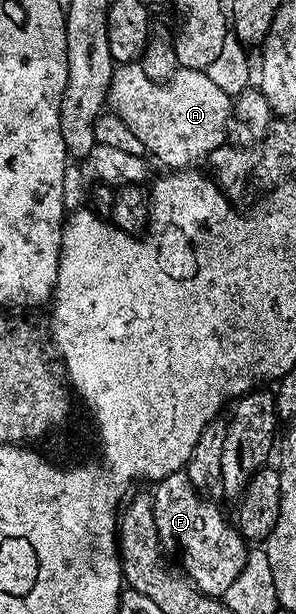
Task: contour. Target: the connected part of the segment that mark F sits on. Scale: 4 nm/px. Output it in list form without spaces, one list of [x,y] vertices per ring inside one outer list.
[[[183,470],[162,476],[160,480],[154,481],[152,488],[155,489],[149,493],[149,499],[160,549],[167,554],[172,552],[179,559],[178,567],[200,592],[216,598],[224,597],[229,586],[233,584],[233,578],[237,578],[237,574],[243,569],[249,551],[238,527],[228,517],[228,521],[223,517],[222,510],[213,501],[202,496],[203,492],[191,484]]]

